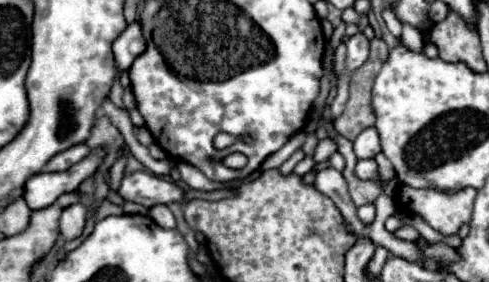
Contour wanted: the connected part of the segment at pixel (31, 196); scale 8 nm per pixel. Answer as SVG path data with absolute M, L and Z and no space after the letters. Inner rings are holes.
M99 148L97 152L91 152L87 158L83 158L81 162L77 162L75 166L71 166L69 170L65 172L51 172L51 174L35 174L31 176L23 190L25 190L25 200L29 204L31 210L41 210L41 208L47 208L51 206L61 194L65 192L73 192L77 190L77 186L93 176L93 172L97 170L97 166L101 164L105 156L105 150Z

